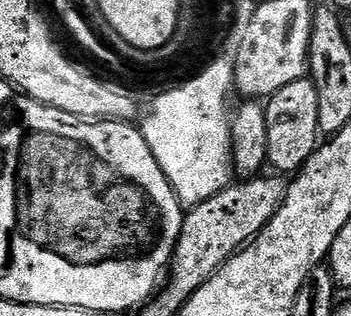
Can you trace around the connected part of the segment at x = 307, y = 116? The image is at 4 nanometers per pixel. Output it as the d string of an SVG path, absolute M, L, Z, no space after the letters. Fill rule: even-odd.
M311 79L295 81L278 91L266 105L266 131L268 132L268 160L275 172L292 175L300 170L318 148L318 91Z

